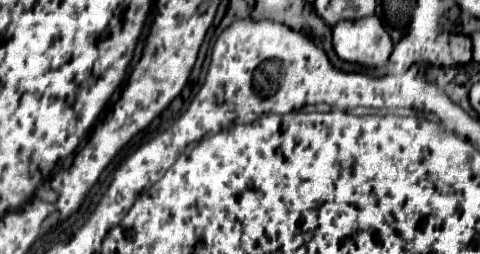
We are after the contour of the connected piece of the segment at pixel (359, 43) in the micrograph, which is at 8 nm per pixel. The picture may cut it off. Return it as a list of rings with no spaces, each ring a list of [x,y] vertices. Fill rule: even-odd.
[[[377,16],[343,20],[333,26],[333,48],[341,60],[367,68],[383,66],[393,50],[393,40]]]

